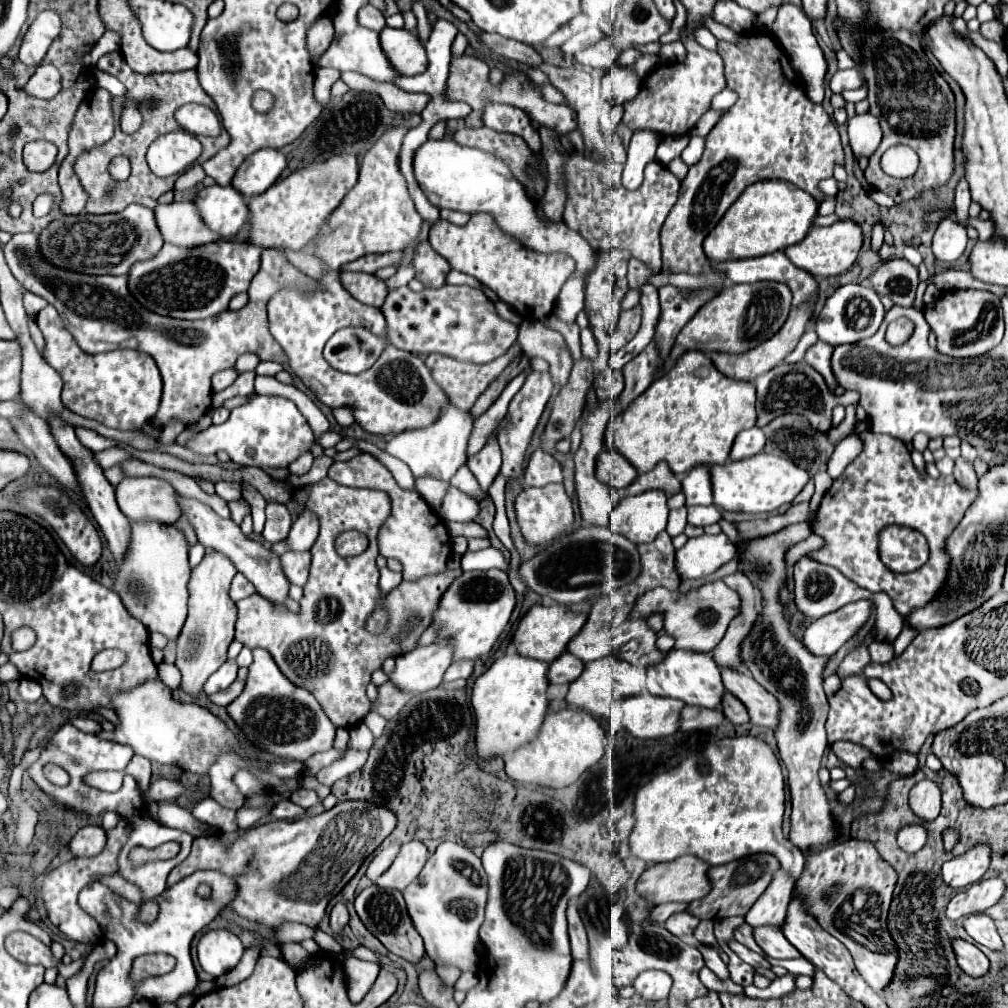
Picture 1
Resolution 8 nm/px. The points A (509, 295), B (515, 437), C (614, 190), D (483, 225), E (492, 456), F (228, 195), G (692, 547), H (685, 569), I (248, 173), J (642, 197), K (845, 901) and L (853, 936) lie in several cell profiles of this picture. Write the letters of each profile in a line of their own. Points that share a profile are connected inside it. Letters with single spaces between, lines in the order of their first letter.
A D
B
C J
E
F
G H
I
K L

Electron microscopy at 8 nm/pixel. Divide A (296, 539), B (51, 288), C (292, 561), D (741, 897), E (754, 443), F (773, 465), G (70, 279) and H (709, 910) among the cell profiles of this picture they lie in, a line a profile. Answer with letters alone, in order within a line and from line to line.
A
B G
C
D H
E
F

